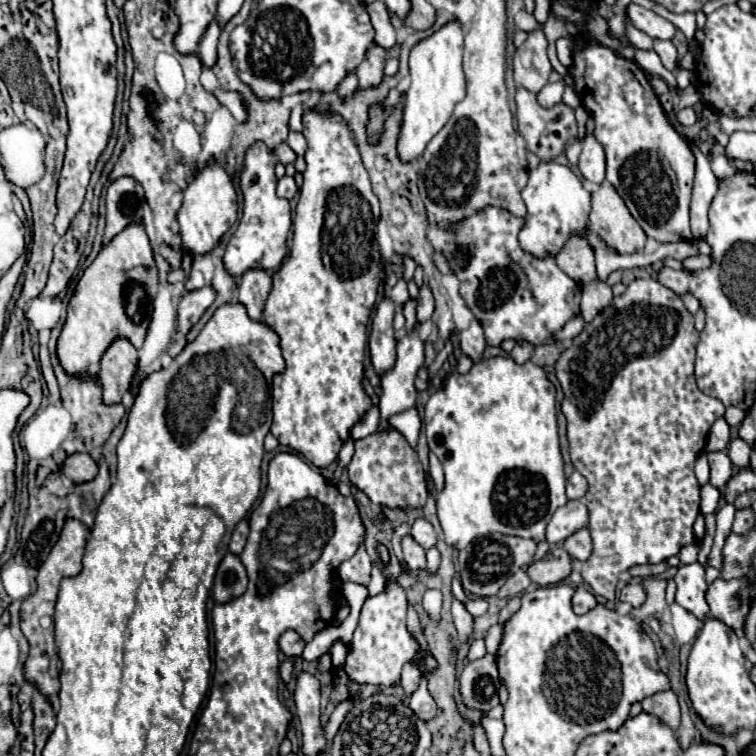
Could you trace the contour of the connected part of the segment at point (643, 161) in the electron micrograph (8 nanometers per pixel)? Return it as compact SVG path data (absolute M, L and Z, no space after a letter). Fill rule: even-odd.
M577 35L573 41L577 41L577 49L573 49L573 63L569 71L573 75L573 87L581 97L583 107L595 121L595 139L605 149L607 179L623 197L629 213L643 227L647 237L653 237L661 243L681 239L691 241L693 235L689 229L689 199L695 177L695 155L689 149L689 141L673 129L643 69L635 61L617 55L613 49L587 35Z

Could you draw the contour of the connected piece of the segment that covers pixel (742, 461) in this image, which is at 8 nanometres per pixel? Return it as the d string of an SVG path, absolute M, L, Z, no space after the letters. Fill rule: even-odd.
M737 437L737 439L731 441L727 455L729 455L729 459L731 459L737 467L747 467L747 465L749 465L749 455L751 455L751 445ZM737 445L743 445L743 449L737 447Z

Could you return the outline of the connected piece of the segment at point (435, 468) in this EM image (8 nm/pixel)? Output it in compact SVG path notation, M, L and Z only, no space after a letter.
M431 453L429 455L429 463L431 463L431 469L429 469L429 475L433 479L433 485L437 489L437 493L443 489L443 467L441 467L441 461Z

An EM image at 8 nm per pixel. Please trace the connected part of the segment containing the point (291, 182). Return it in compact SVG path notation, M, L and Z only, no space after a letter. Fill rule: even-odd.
M283 177L279 179L279 185L277 185L277 195L283 197L283 199L293 199L293 195L297 193L297 183L293 177Z

